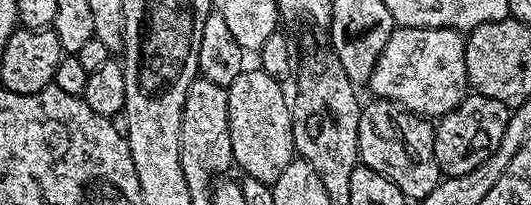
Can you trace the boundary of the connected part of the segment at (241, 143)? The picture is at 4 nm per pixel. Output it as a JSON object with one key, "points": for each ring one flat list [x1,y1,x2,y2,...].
{"points":[[245,70,234,78,228,87,230,106,230,146,235,167,244,171,250,180,273,185,282,175,282,170,290,166,296,147,292,141,292,109,289,97,284,97,281,81,270,74,255,70]]}

